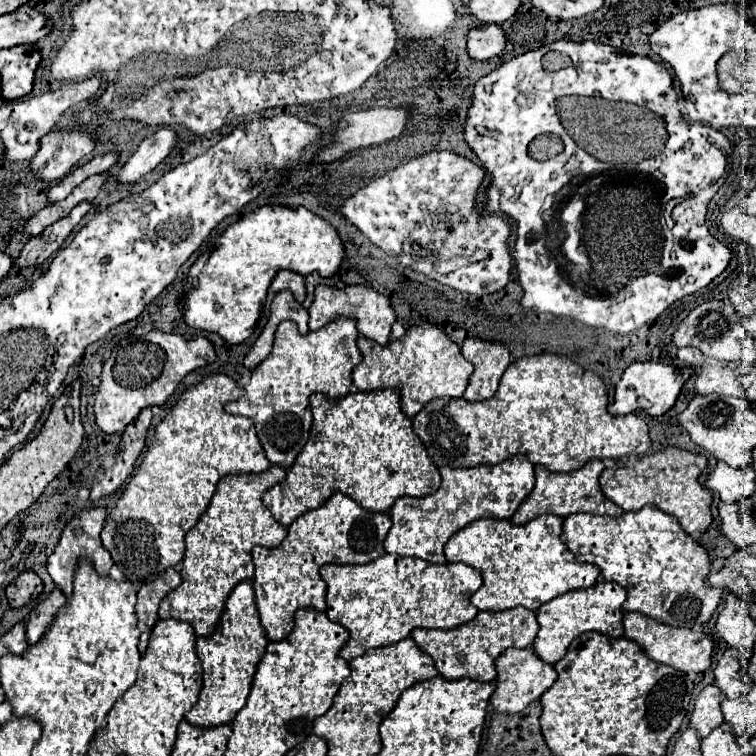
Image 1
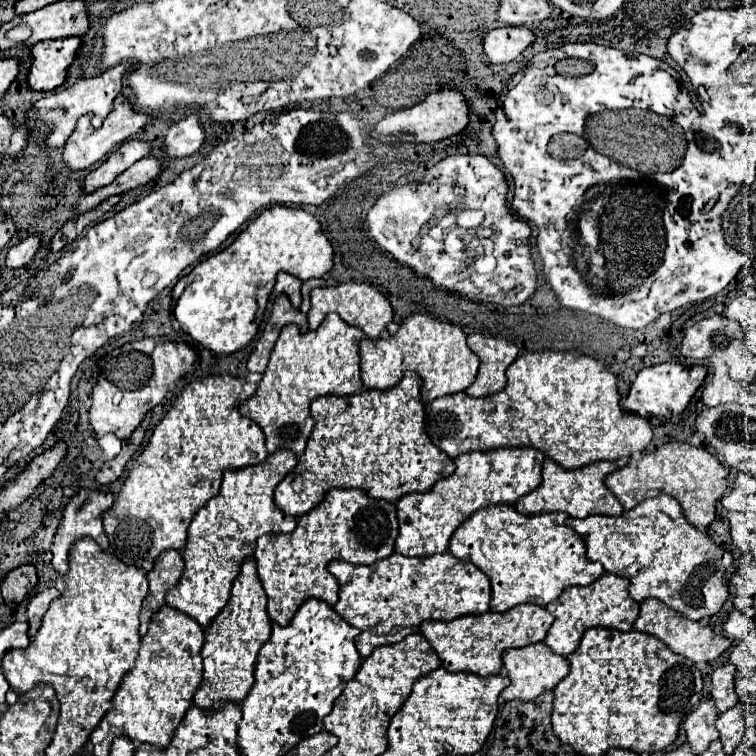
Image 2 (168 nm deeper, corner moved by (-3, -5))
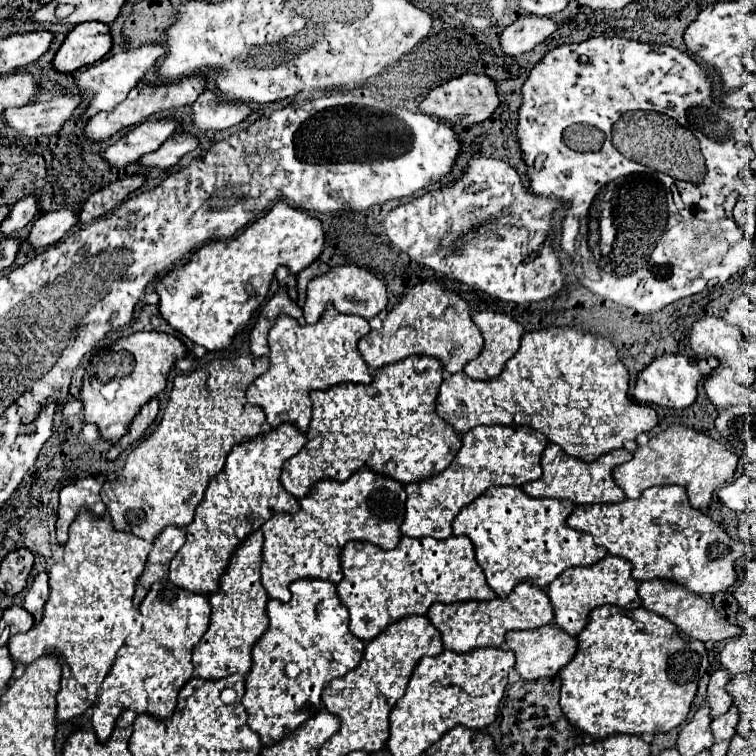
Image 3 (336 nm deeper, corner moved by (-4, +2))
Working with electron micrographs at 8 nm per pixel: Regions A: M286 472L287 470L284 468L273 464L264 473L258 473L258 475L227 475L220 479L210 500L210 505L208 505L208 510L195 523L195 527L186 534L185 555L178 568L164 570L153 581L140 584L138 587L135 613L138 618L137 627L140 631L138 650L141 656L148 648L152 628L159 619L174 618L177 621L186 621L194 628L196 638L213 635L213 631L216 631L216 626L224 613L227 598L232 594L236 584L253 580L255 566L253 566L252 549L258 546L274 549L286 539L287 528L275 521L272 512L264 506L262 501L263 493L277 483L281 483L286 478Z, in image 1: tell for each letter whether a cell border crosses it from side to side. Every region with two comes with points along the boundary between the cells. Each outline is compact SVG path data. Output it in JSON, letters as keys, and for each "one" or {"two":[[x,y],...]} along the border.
{"A":{"two":[[178,568],[181,582],[159,602],[157,610],[159,618]]}}

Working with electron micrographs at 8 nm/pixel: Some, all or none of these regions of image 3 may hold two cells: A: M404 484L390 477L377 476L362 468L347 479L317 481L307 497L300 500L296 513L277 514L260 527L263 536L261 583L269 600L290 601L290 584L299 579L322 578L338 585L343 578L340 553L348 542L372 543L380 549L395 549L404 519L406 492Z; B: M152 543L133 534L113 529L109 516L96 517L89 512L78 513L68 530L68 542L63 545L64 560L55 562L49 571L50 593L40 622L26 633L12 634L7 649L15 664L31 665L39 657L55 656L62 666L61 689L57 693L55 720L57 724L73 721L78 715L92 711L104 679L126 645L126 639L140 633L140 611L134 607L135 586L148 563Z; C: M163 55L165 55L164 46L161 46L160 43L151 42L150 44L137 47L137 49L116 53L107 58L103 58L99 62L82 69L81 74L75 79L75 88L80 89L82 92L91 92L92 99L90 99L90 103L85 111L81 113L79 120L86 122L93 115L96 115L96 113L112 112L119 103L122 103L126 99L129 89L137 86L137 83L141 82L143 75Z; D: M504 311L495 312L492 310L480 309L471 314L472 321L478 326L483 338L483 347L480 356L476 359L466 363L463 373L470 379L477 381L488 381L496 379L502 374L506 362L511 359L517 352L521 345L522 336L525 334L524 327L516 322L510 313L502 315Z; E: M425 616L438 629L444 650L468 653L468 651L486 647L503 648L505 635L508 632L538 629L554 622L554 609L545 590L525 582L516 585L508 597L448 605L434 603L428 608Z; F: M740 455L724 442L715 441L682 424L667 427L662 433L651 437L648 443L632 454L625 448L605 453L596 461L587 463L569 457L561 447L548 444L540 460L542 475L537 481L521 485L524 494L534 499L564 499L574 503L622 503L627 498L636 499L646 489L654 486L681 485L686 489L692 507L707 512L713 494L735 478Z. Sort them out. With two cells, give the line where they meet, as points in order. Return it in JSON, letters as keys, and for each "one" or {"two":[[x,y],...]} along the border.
{"A":"one","B":"one","C":"one","D":"one","E":"one","F":{"two":[[633,454],[628,460],[618,464],[612,470],[613,480],[627,497]]}}

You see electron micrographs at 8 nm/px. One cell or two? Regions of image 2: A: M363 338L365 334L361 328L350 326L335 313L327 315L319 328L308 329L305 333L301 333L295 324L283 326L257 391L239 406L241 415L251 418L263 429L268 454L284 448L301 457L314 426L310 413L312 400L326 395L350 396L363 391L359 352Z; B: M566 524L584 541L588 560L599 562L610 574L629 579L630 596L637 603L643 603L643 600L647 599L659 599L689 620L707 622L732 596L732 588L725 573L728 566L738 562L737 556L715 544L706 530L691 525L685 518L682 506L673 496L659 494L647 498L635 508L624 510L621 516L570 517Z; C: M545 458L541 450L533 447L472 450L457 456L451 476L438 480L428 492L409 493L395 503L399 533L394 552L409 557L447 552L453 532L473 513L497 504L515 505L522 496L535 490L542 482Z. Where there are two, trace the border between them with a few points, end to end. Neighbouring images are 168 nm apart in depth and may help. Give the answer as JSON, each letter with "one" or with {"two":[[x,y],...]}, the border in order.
{"A":"one","B":"one","C":"one"}

